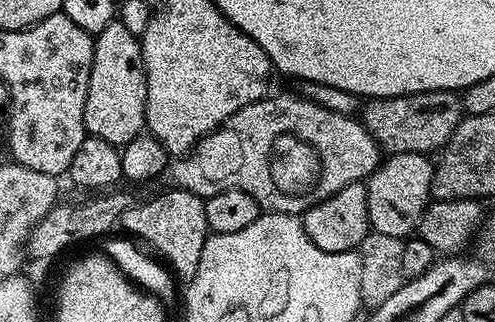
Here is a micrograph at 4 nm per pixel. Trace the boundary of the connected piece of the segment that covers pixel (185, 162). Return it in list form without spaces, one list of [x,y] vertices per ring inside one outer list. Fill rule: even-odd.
[[[284,92],[281,96],[269,95],[263,100],[256,100],[250,106],[242,106],[242,110],[238,110],[234,114],[230,114],[230,118],[226,118],[226,122],[222,122],[220,127],[215,128],[210,134],[206,134],[196,145],[193,146],[183,156],[173,159],[166,169],[166,176],[172,179],[171,187],[182,192],[192,192],[195,196],[210,197],[216,192],[222,190],[242,190],[246,194],[250,194],[250,198],[254,198],[254,202],[258,202],[261,210],[266,212],[291,212],[293,214],[303,214],[312,208],[318,202],[322,202],[326,198],[330,198],[334,194],[338,194],[338,190],[342,190],[351,184],[359,184],[365,178],[372,175],[372,171],[380,165],[382,159],[382,149],[370,133],[364,128],[363,123],[359,119],[351,116],[343,116],[334,110],[326,110],[326,106],[318,106],[313,100],[309,100],[303,94],[291,96],[290,93]]]

